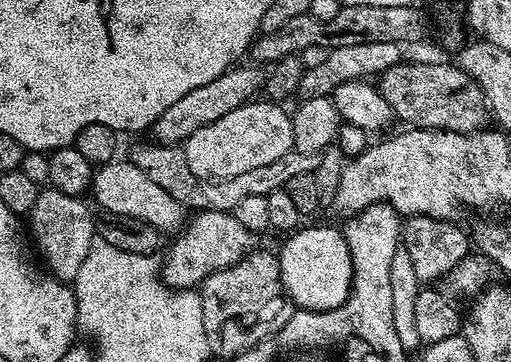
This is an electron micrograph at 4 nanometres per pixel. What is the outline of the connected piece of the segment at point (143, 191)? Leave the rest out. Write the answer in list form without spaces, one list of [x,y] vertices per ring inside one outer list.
[[[113,161],[95,168],[90,188],[90,195],[96,198],[95,206],[97,208],[100,206],[101,212],[110,215],[146,221],[161,233],[179,232],[186,222],[186,208],[178,201],[174,201],[174,197],[170,197],[166,189],[161,189],[154,181],[150,181],[150,177],[146,177],[146,173],[138,169],[138,165],[134,165],[131,161],[120,162]]]

